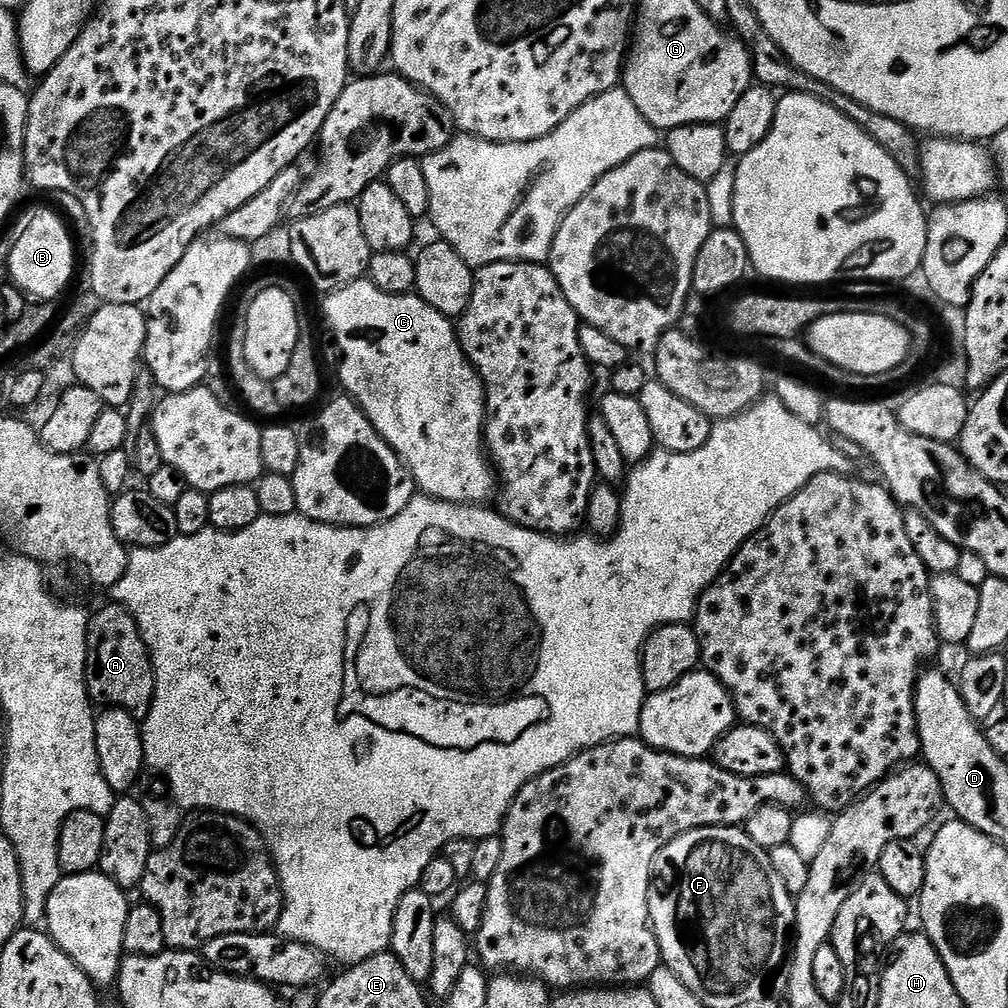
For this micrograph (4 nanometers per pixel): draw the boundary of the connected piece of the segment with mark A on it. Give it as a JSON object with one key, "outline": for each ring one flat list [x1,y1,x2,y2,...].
{"outline":[[108,602,105,608,93,611,88,621,89,697,97,705,121,708,137,718,143,718,152,705,155,689,156,675,152,669,152,659,136,619,115,602]]}

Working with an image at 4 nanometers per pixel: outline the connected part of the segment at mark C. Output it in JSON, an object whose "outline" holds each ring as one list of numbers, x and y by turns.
{"outline":[[367,278,329,292,323,299,324,316,344,355,340,360,343,391,355,400,378,434,397,452,412,473,417,489,423,495,451,504,483,505,498,484,484,443,484,384,462,350,453,321,431,308,419,294,386,294]]}

